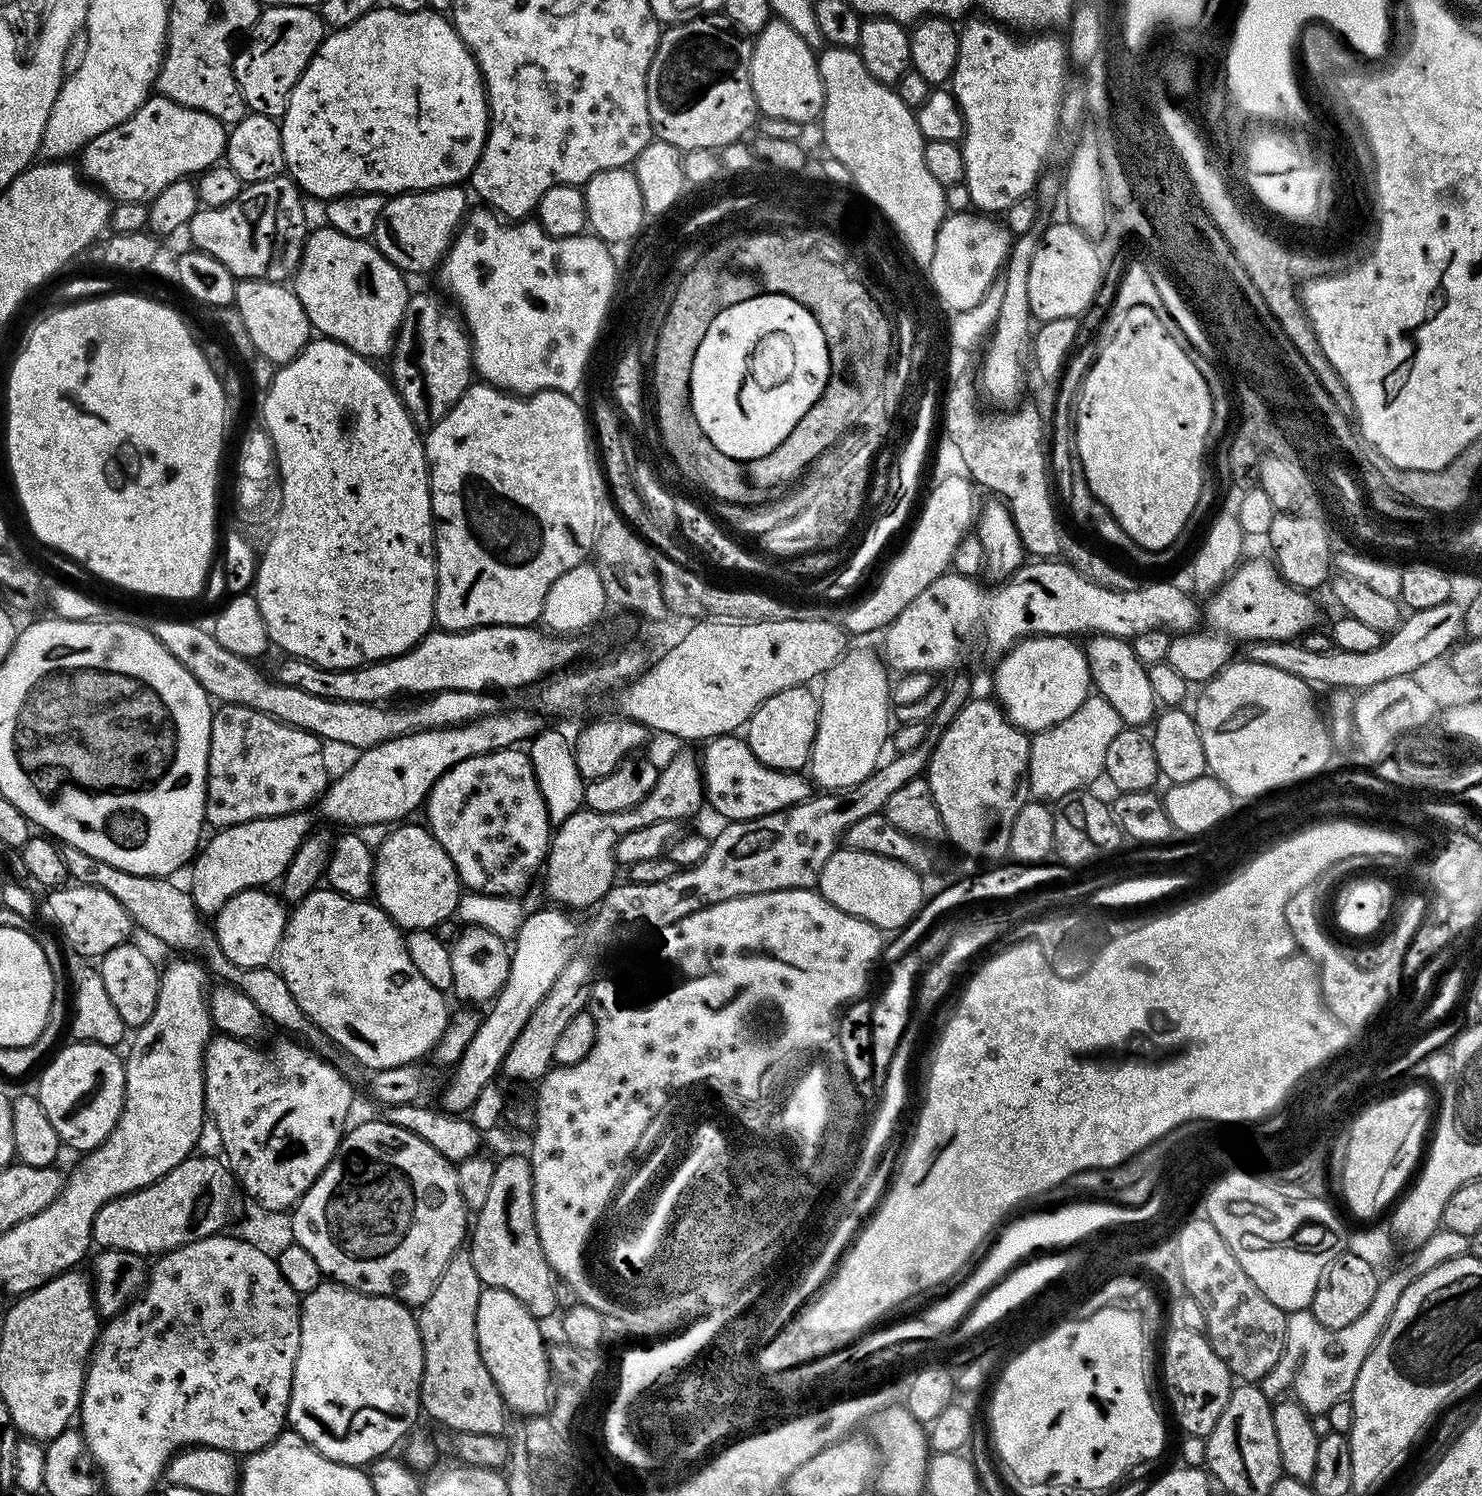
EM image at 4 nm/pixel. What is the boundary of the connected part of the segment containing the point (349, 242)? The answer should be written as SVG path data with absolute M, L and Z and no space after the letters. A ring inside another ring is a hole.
M314 228L304 243L300 265L290 281L302 310L321 337L337 340L365 358L387 357L403 322L410 288L405 273L395 268L368 240L350 238L333 228Z

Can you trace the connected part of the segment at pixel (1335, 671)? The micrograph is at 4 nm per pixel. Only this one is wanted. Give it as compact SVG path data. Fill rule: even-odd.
M1455 599L1442 602L1442 606L1430 606L1430 610L1415 610L1412 616L1405 615L1394 631L1381 639L1378 650L1369 650L1363 654L1354 654L1351 650L1336 648L1326 654L1314 654L1306 650L1300 642L1291 640L1253 640L1247 645L1247 659L1262 666L1274 666L1274 670L1286 670L1307 684L1319 686L1325 684L1328 690L1363 690L1377 686L1378 682L1390 678L1402 678L1416 674L1419 668L1432 664L1436 659L1447 657L1464 636L1463 603L1456 604Z

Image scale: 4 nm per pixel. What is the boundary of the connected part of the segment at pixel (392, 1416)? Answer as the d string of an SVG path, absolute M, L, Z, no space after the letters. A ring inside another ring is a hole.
M321 1282L312 1292L304 1294L300 1302L300 1349L294 1366L287 1427L291 1431L297 1432L311 1448L318 1450L318 1454L322 1454L334 1462L353 1466L371 1465L373 1460L389 1455L393 1451L392 1447L396 1443L399 1445L417 1427L416 1419L421 1419L422 1416L420 1383L423 1369L424 1355L422 1354L420 1331L416 1325L416 1316L409 1305L402 1304L398 1300L391 1300L388 1296L368 1296L365 1292L355 1292L353 1288L346 1288L335 1282Z

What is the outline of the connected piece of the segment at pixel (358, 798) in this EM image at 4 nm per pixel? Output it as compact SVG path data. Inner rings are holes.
M516 708L513 712L501 710L492 716L471 720L468 724L455 724L452 728L431 728L390 738L378 746L365 748L357 755L360 757L325 788L318 801L318 809L326 819L336 824L348 824L344 826L395 825L411 817L408 815L427 801L428 792L436 785L436 780L458 766L458 762L466 762L466 758L487 752L496 752L499 748L514 748L537 736L545 727L545 717L535 710L524 708Z

